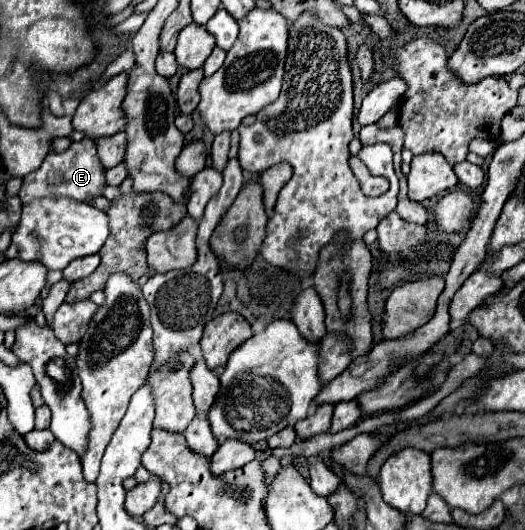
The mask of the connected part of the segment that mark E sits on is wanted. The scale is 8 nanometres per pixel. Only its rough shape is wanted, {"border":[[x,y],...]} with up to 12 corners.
{"border":[[90,138],[48,154],[24,178],[22,204],[102,196],[106,168]]}

